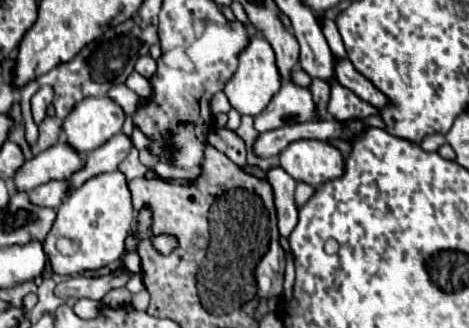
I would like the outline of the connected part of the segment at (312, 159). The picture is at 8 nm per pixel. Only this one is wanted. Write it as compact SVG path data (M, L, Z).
M301 139L289 143L281 153L279 153L279 165L295 179L303 181L311 187L321 185L321 181L331 181L333 177L341 177L341 153L327 141L315 141L315 139Z

